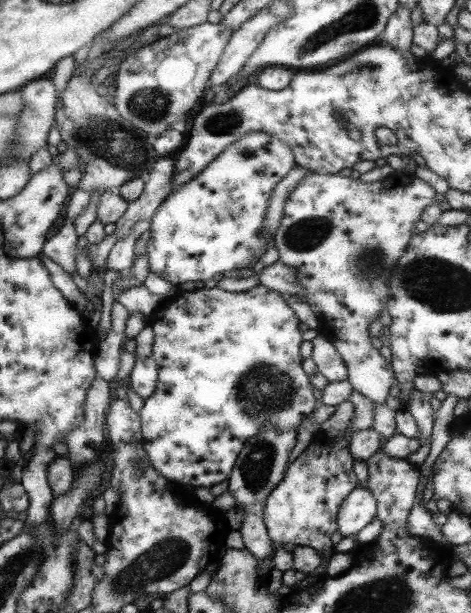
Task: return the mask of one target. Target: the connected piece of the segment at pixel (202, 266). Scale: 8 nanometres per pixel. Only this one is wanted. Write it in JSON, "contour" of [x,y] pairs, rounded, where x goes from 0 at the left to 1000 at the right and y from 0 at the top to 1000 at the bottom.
{"contour":[[[556,214],[524,217],[520,219],[520,223],[512,223],[505,230],[490,233],[486,240],[480,240],[467,251],[461,251],[461,256],[454,256],[452,263],[446,263],[435,269],[414,289],[408,289],[399,299],[378,302],[369,310],[363,310],[318,354],[318,365],[314,370],[316,390],[310,395],[306,413],[312,418],[312,437],[316,437],[316,445],[378,468],[382,462],[397,462],[397,458],[439,458],[439,455],[448,455],[452,449],[465,449],[465,445],[473,447],[480,442],[512,440],[516,437],[546,437],[537,427],[546,424],[546,431],[550,432],[550,421],[565,408],[561,351],[569,336],[569,325],[573,323],[584,300],[590,295],[597,295],[622,271],[622,254],[618,253],[614,241],[607,240],[603,233],[597,233],[592,228]]]}

